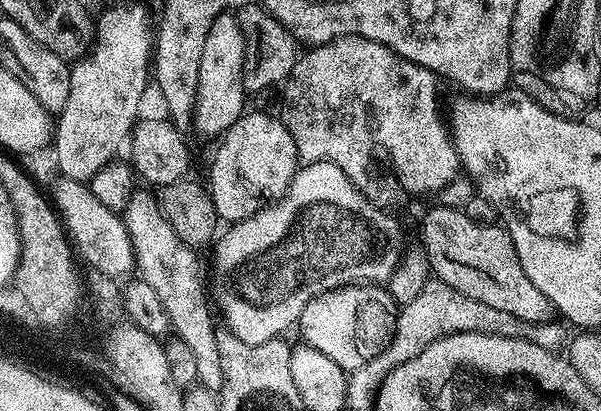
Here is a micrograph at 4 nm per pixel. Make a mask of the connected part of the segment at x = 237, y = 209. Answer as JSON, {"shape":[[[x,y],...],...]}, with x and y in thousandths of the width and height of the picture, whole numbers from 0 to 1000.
{"shape":[[[404,273],[403,285],[393,290],[393,299],[386,299],[386,309],[379,309],[379,319],[369,326],[361,345],[364,353],[356,372],[356,394],[349,401],[349,440],[346,438],[349,482],[364,530],[376,543],[404,538],[406,530],[433,513],[438,499],[454,494],[464,479],[471,479],[476,457],[486,445],[491,421],[499,409],[493,348],[479,309],[473,309],[469,292],[461,282],[448,285],[443,275],[416,273]]]}

